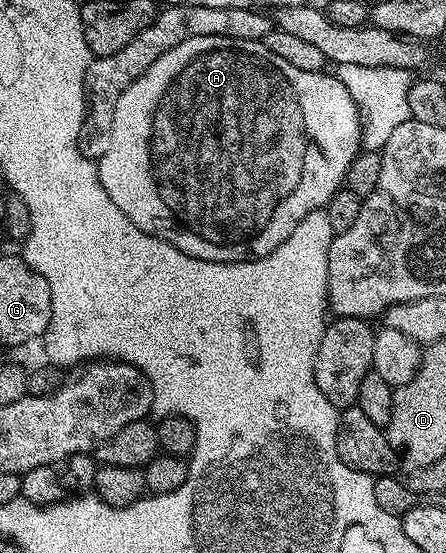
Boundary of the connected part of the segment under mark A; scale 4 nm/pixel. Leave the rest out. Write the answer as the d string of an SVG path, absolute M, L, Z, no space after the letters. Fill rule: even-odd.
M194 36L182 44L170 48L118 100L112 113L112 128L106 152L98 159L100 183L122 208L122 212L139 230L166 240L183 254L198 260L211 262L250 262L253 258L265 258L274 248L278 248L298 228L307 214L324 210L328 201L344 186L344 177L350 164L362 150L362 123L356 102L350 92L338 79L328 72L298 72L290 68L286 60L274 56L274 52L264 49L263 42L254 40L234 40L226 36Z

